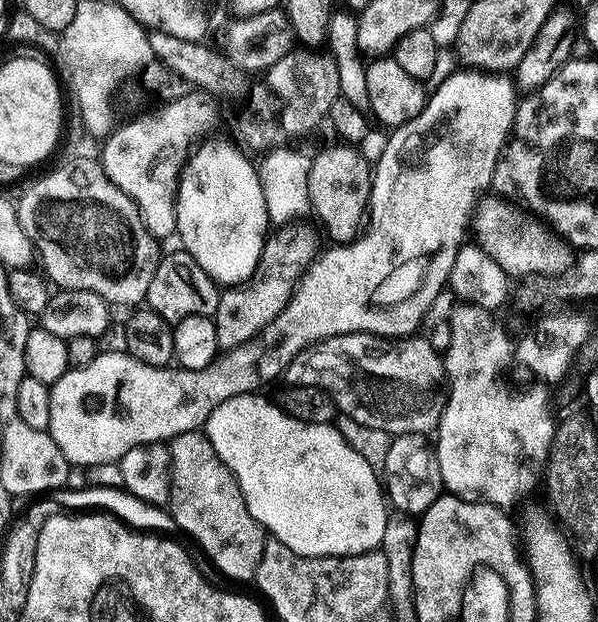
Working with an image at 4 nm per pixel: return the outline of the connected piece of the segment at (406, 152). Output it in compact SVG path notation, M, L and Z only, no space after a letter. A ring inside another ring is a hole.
M460 69L454 75L449 75L442 81L441 85L434 89L428 96L425 108L411 121L407 121L401 127L392 128L389 140L385 143L385 148L381 151L377 163L372 168L373 188L369 194L369 206L367 208L367 226L363 233L358 234L357 238L351 243L344 245L330 246L330 251L325 250L317 257L299 280L297 287L293 291L293 296L287 301L286 307L274 320L271 320L263 330L250 340L229 350L222 350L216 359L211 361L209 367L202 371L187 371L184 369L174 369L172 366L152 367L143 361L136 359L134 355L126 353L124 350L109 351L98 353L95 361L91 365L74 367L70 369L59 381L51 385L51 421L49 422L49 436L59 445L63 457L70 465L76 465L86 469L93 465L103 465L104 463L116 463L127 454L129 449L136 446L145 446L148 443L165 443L175 438L179 433L187 433L204 428L207 417L223 401L227 401L236 395L252 395L260 392L261 387L268 383L273 383L276 379L280 380L284 376L286 369L291 365L291 361L301 351L307 351L314 343L320 343L322 339L330 339L332 335L350 335L353 331L362 331L368 335L383 335L386 337L409 337L414 334L413 331L425 319L425 314L429 311L429 306L441 295L441 290L447 287L449 274L452 266L455 264L456 254L459 253L462 244L466 242L467 230L471 221L473 208L479 198L479 194L486 190L485 187L494 182L497 173L497 163L501 159L501 151L505 148L506 142L513 129L513 118L517 112L519 102L519 91L515 86L514 80L505 73L490 73L488 71L479 71L476 69Z

